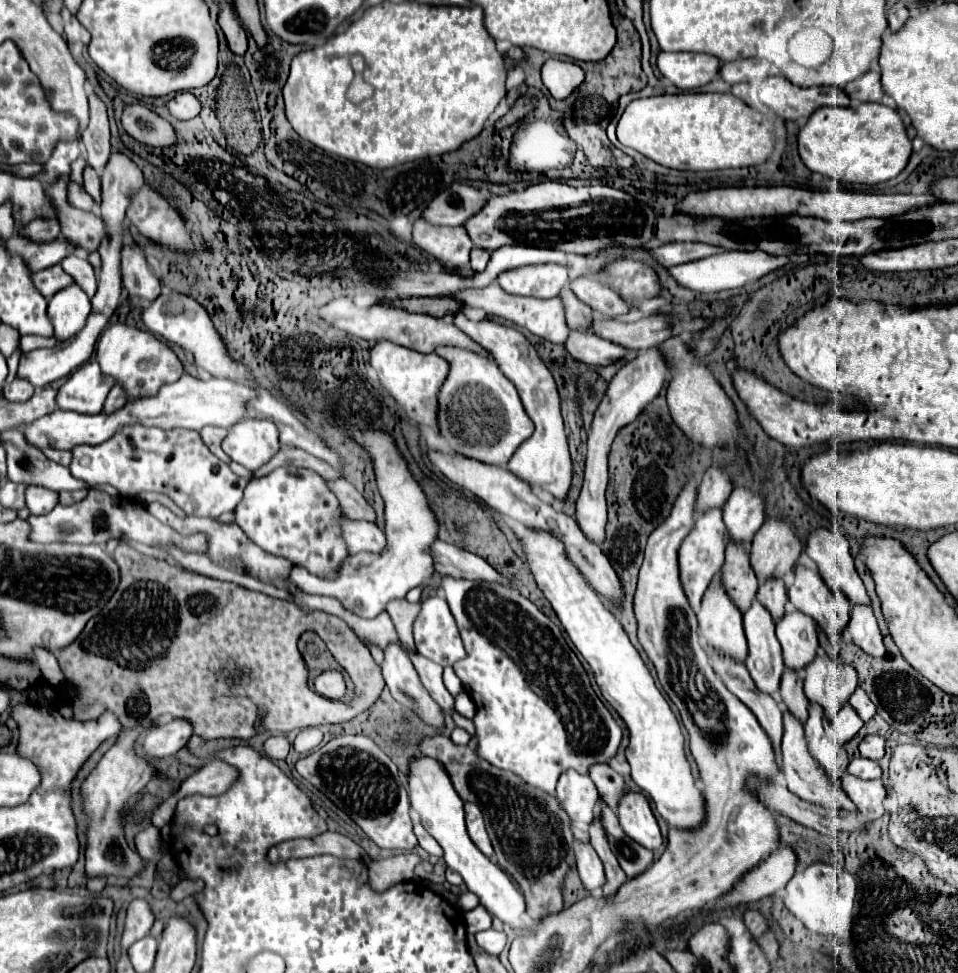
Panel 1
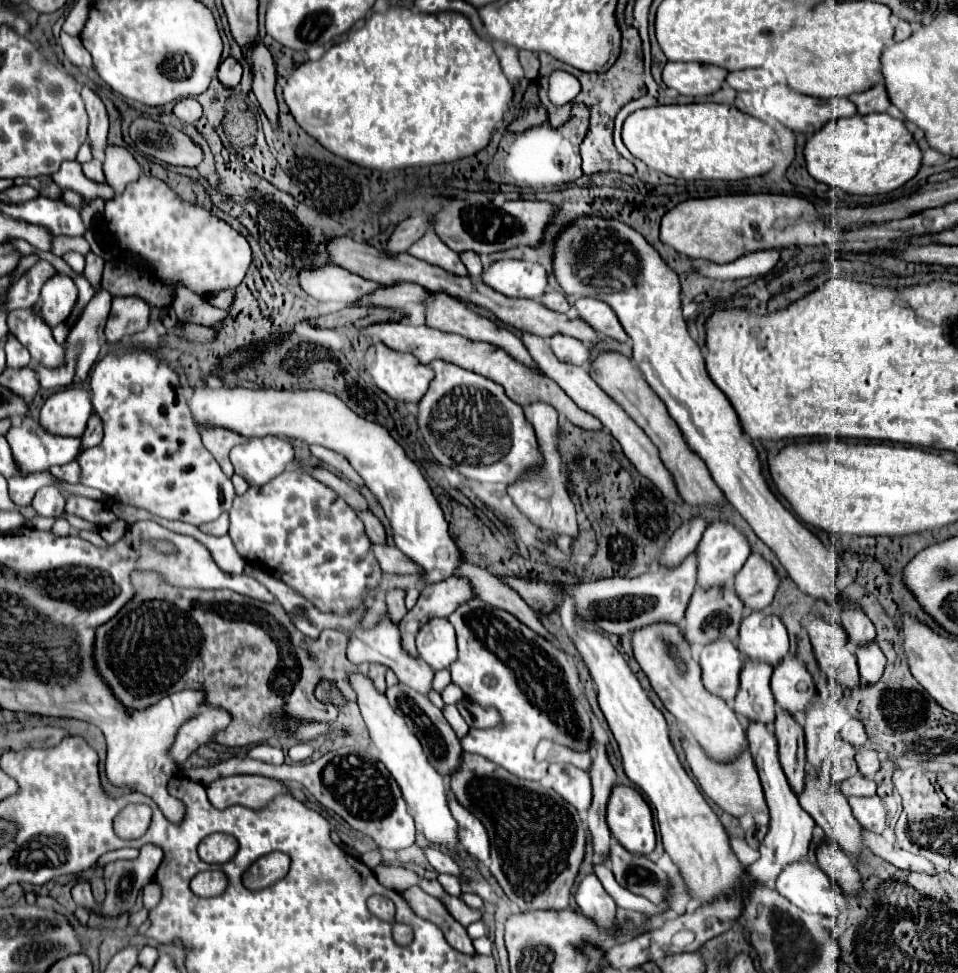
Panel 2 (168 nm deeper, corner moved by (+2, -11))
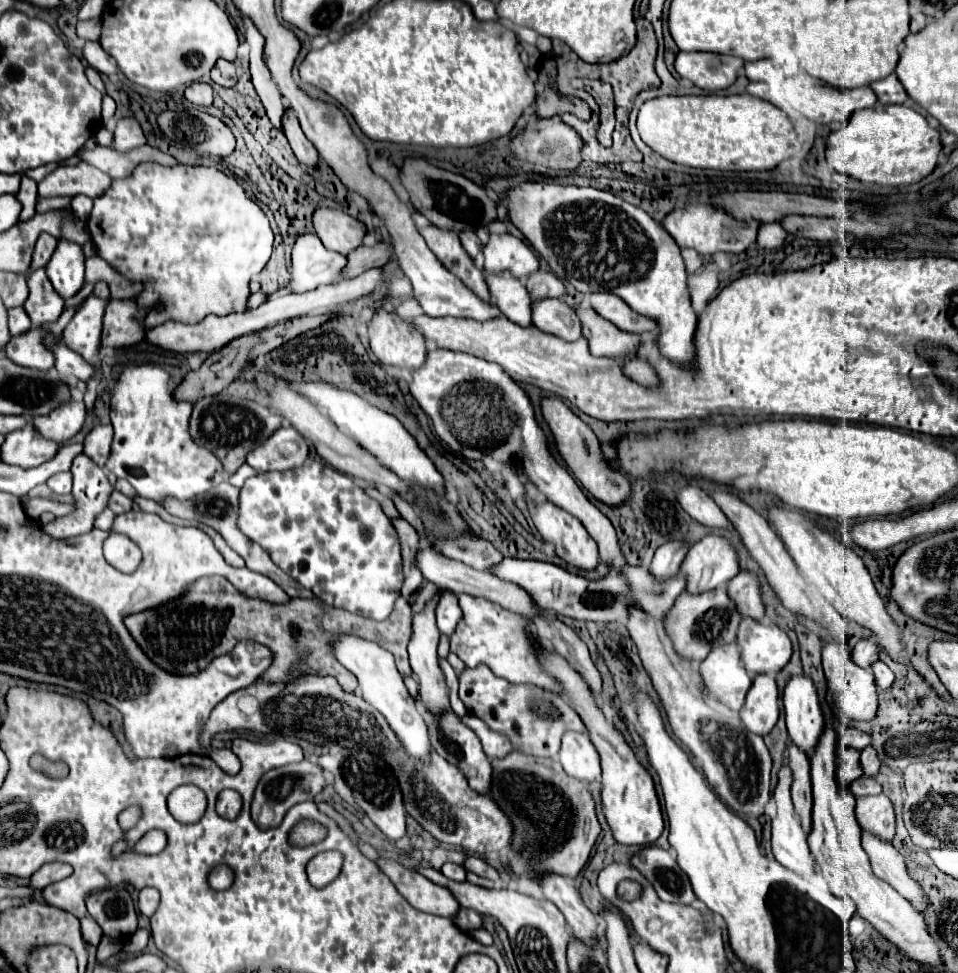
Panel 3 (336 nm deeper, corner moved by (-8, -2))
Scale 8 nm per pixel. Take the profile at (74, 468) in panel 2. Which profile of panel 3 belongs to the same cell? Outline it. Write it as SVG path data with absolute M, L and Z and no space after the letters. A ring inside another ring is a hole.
M84 453L76 455L74 463L72 463L72 477L74 477L74 489L72 495L76 497L76 511L72 515L66 517L56 517L52 523L44 525L44 531L48 531L48 535L56 537L56 539L66 539L66 537L74 537L80 533L90 531L94 525L94 517L106 507L108 503L108 495L112 493L112 485L108 483L104 471Z

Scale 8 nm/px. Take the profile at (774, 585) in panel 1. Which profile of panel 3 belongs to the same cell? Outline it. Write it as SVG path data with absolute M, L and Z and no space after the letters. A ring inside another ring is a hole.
M748 615L738 629L738 645L748 673L778 673L792 657L792 641L780 625L760 623Z

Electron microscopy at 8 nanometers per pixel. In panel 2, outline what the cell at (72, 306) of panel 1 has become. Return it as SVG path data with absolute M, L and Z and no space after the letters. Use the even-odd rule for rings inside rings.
M54 274L50 280L46 280L46 286L42 286L42 298L40 298L42 320L48 326L56 326L64 322L70 316L76 304L76 298L78 298L78 292L72 278L64 274Z

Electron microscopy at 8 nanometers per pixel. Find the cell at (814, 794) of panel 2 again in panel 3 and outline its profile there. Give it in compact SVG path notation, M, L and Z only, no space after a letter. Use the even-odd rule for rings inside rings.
M864 829L860 833L862 833L862 847L870 857L874 875L890 883L902 897L912 901L916 911L924 913L924 909L928 907L928 901L924 899L920 885L906 873L904 857L892 847L890 841L878 839L876 835Z

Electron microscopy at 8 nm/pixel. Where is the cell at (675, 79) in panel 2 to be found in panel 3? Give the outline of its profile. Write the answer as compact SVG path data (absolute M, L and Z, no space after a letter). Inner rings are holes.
M680 51L676 57L676 71L680 77L690 79L696 87L706 91L720 91L736 81L744 61L730 55L705 53L712 51Z

